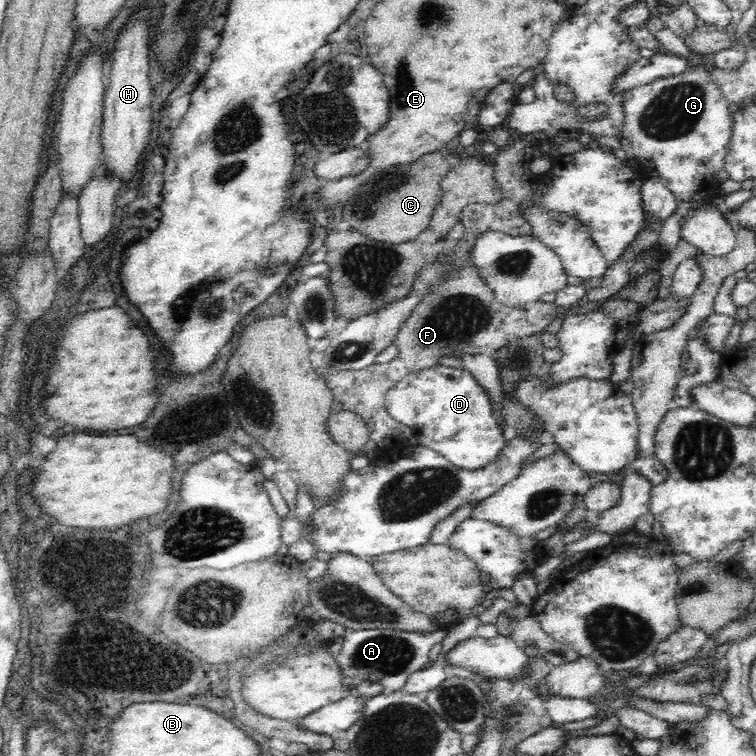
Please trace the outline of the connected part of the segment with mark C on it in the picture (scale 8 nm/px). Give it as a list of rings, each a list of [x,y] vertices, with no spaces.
[[[434,151],[410,164],[385,169],[364,182],[344,206],[344,220],[352,230],[378,242],[402,244],[429,228],[436,206],[443,202],[443,179],[451,172],[445,152]]]

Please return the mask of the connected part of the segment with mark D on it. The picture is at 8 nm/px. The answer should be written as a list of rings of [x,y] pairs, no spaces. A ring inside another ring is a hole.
[[[438,362],[428,368],[411,372],[388,389],[383,403],[386,414],[402,423],[405,428],[412,429],[413,436],[418,441],[417,447],[430,448],[456,466],[466,469],[484,468],[484,465],[490,464],[505,448],[505,423],[500,423],[500,419],[494,415],[494,403],[486,387],[480,385],[480,381],[476,381],[476,377],[466,367],[450,368]]]

